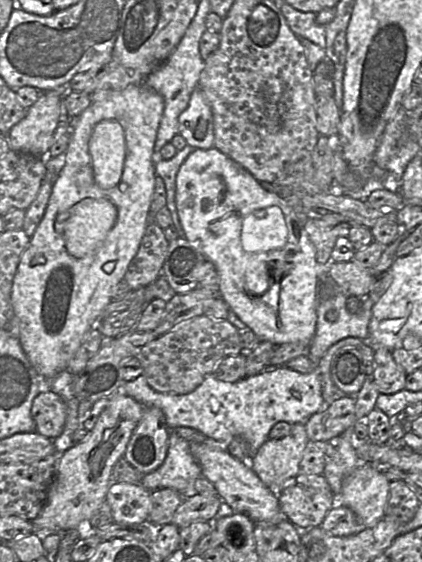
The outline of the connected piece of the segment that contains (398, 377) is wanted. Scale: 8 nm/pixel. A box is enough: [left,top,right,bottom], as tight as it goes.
[371,347,405,394]

